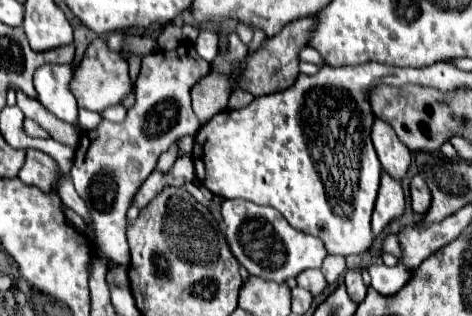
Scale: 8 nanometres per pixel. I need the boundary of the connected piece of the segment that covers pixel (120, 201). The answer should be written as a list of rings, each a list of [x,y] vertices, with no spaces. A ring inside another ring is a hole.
[[[182,42],[176,50],[164,52],[158,50],[154,54],[148,54],[142,58],[142,68],[136,80],[136,104],[126,112],[126,120],[120,124],[102,120],[98,128],[84,132],[80,146],[76,148],[74,166],[70,170],[70,178],[74,182],[76,192],[86,200],[86,206],[90,208],[92,220],[94,220],[94,232],[98,250],[114,264],[128,266],[130,264],[130,248],[126,242],[126,212],[132,206],[132,200],[142,186],[142,182],[150,176],[150,172],[156,168],[158,156],[166,152],[178,138],[182,136],[194,136],[200,128],[200,122],[196,120],[196,114],[192,112],[192,100],[190,90],[198,84],[200,78],[204,78],[210,72],[210,64],[198,56],[194,46],[190,42]]]

